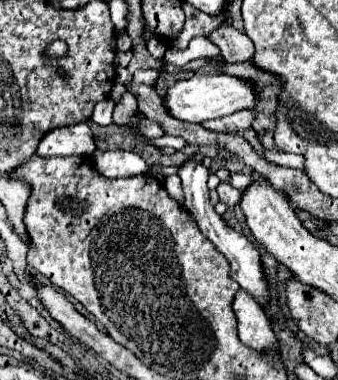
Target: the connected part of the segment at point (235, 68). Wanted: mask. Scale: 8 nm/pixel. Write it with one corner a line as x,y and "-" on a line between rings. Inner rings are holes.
244,61
244,63
226,63
222,67
224,73
228,75
238,75
238,77
246,77
250,81
256,81
256,91
258,91
258,103
254,107
256,111
256,119
252,123
252,129
256,129
256,133
260,133
262,145
268,151
274,151
274,113
278,107
278,97
282,93
282,81
279,76
272,73
266,73
264,69
258,69
252,61

